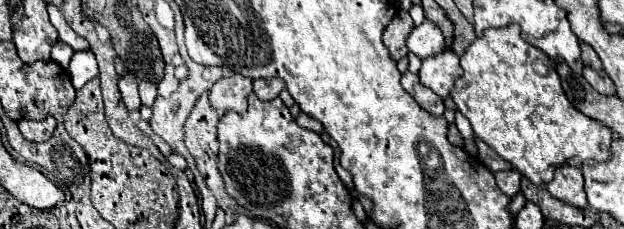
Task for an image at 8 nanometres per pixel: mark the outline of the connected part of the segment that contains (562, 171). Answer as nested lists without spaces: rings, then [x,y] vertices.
[[[560,167],[554,173],[554,179],[546,185],[552,197],[562,203],[568,203],[576,209],[586,209],[586,191],[584,191],[584,177],[576,167]]]

